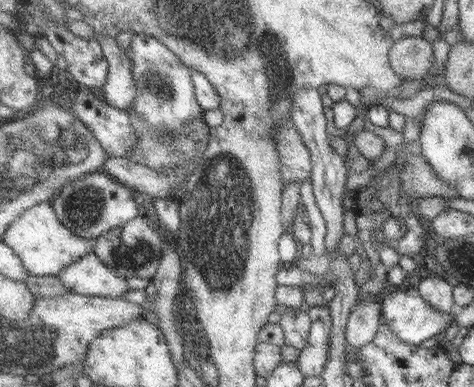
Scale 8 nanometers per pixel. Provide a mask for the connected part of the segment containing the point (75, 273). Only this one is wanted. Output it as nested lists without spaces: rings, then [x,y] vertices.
[[[95,244],[88,256],[82,256],[57,276],[70,292],[85,296],[122,298],[131,290],[128,278],[120,277],[100,259]]]

